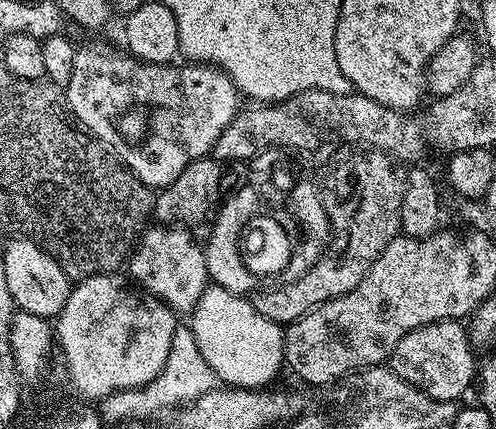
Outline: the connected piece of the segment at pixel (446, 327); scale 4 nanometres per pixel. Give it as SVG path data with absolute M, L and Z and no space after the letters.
M441 319L420 329L412 329L412 333L408 333L396 345L396 349L392 349L388 365L396 377L402 377L408 381L408 385L416 385L416 389L428 393L428 397L458 401L469 387L471 390L476 379L474 350L476 347L469 330L459 320Z

